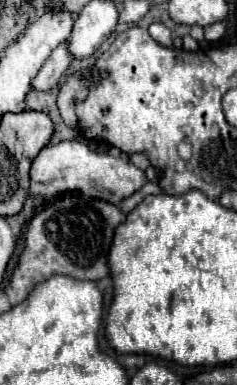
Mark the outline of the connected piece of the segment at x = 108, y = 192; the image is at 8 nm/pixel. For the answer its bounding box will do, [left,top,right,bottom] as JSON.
[30,141,146,205]

